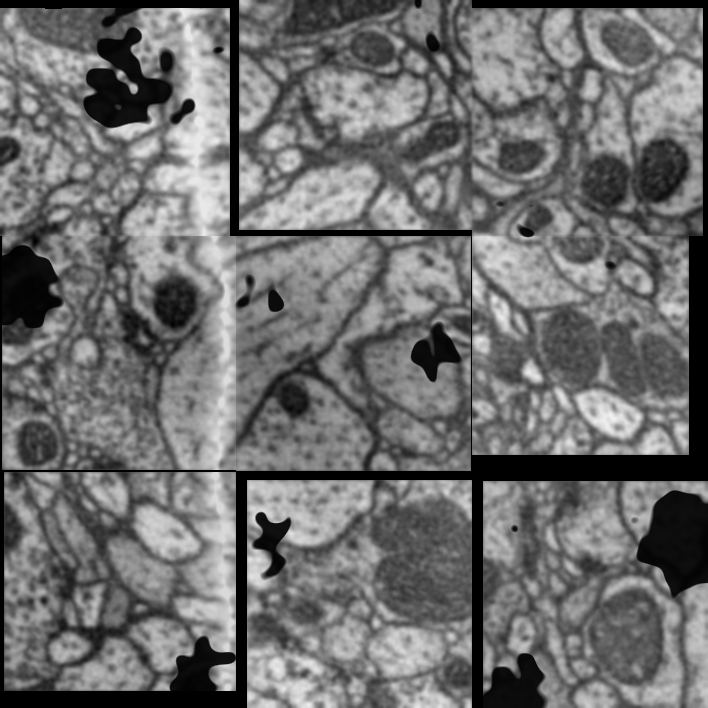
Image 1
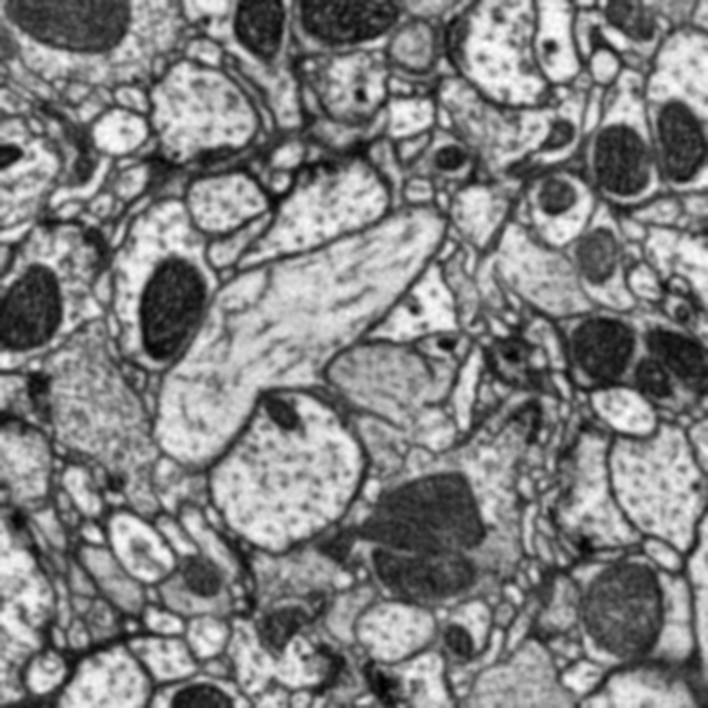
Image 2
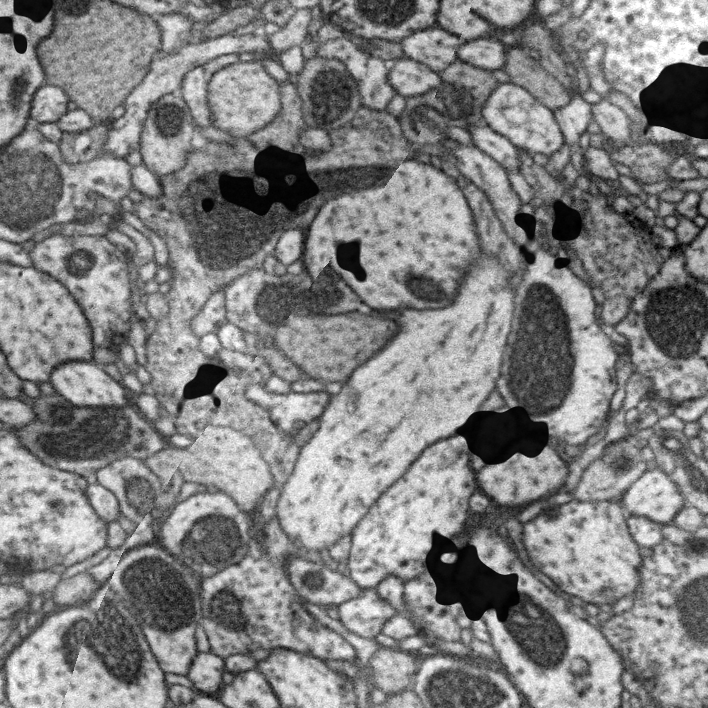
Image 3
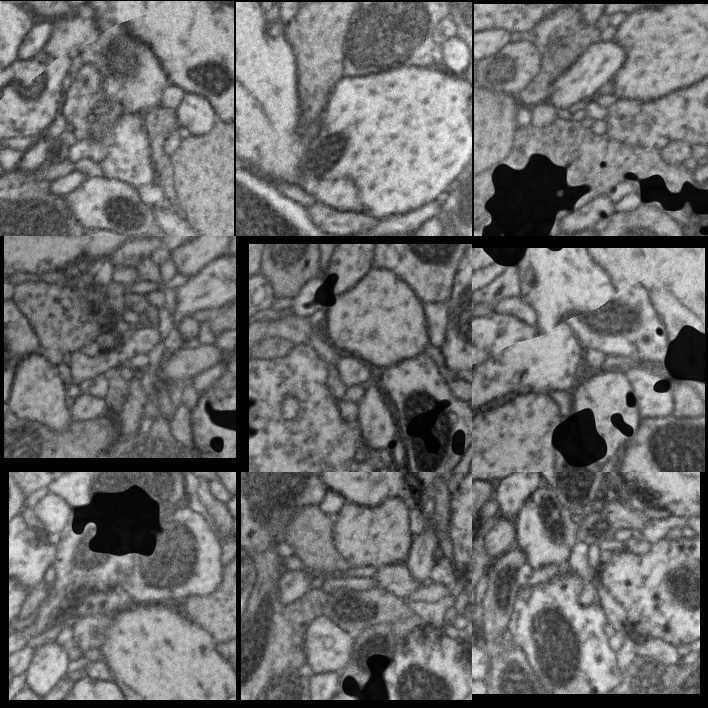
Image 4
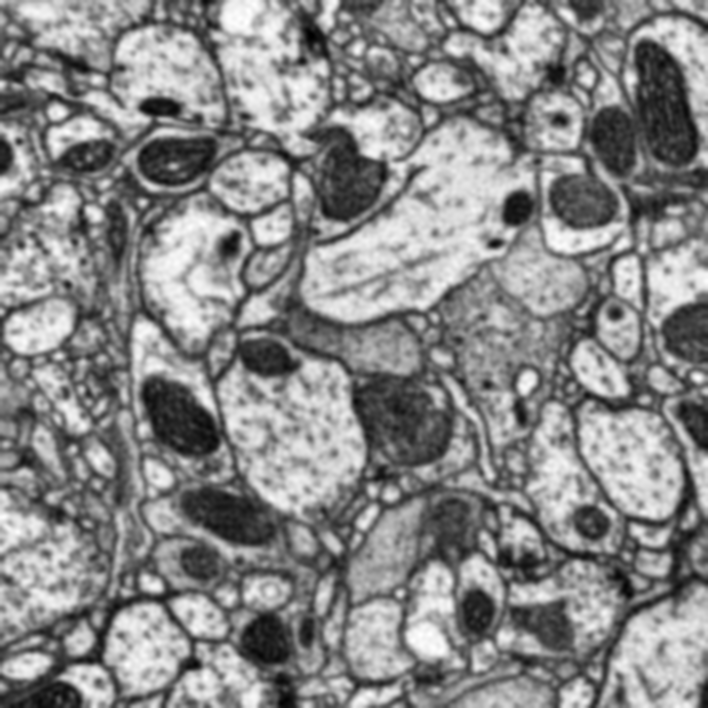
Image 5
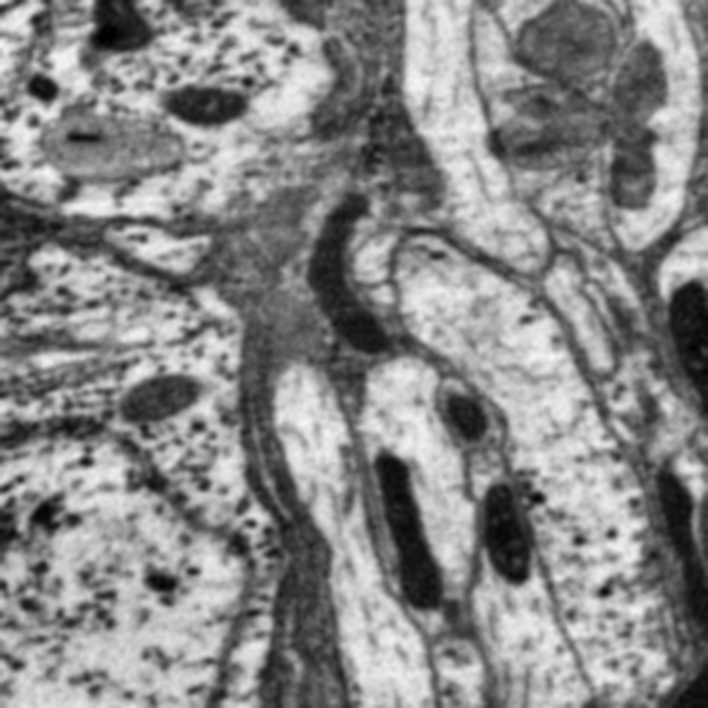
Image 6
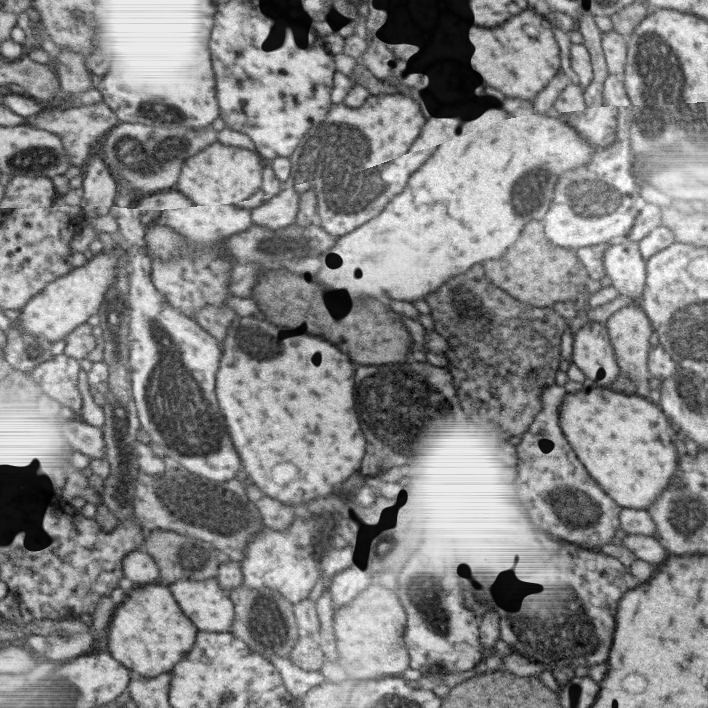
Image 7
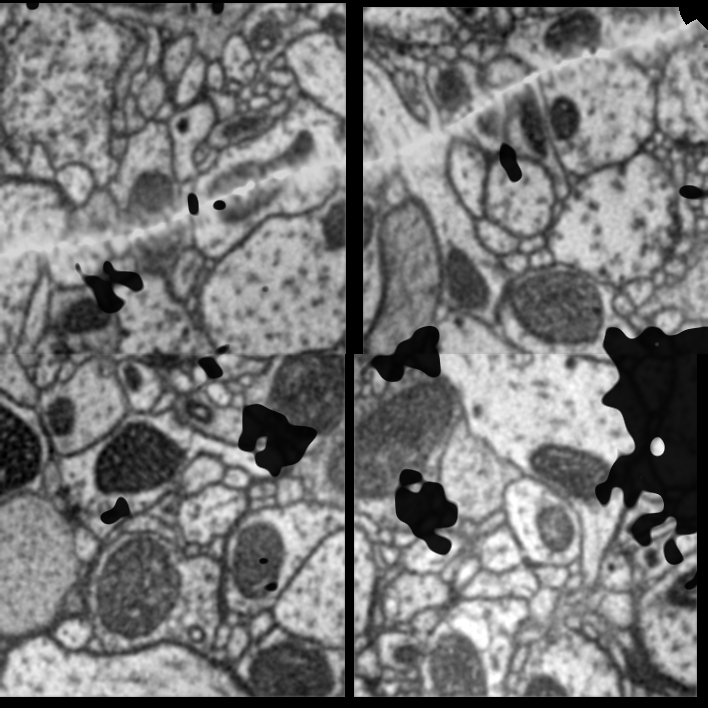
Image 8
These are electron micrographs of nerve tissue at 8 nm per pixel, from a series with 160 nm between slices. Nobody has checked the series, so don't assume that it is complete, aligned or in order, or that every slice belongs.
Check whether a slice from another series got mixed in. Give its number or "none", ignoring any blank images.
6

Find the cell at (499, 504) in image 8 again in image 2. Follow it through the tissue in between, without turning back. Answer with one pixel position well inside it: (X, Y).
(541, 278)

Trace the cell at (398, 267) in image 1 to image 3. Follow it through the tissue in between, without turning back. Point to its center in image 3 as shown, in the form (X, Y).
(289, 413)

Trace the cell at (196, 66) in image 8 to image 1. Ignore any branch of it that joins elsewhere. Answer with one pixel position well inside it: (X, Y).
(165, 535)

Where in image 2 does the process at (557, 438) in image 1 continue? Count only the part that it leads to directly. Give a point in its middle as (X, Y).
(585, 513)

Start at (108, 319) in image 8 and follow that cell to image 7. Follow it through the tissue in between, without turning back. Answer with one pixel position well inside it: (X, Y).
(263, 619)

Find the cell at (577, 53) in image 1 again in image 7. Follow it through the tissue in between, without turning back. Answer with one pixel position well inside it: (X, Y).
(511, 57)

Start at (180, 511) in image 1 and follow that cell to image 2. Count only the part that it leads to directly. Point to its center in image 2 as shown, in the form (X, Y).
(172, 486)

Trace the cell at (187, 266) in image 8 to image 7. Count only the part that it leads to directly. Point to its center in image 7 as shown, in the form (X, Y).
(272, 514)

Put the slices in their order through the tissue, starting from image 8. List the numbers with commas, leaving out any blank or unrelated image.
8, 7, 5, 4, 3, 2, 1

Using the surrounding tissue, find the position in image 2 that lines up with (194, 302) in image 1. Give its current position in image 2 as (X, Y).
(184, 312)

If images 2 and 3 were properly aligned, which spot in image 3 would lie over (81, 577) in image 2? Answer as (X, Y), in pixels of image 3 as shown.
(559, 67)

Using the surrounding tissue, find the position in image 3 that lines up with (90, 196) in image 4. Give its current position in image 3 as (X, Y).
(165, 171)

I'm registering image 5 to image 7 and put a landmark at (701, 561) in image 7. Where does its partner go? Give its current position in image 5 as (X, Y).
(700, 565)

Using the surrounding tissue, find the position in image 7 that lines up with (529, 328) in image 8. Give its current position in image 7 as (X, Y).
(380, 192)

